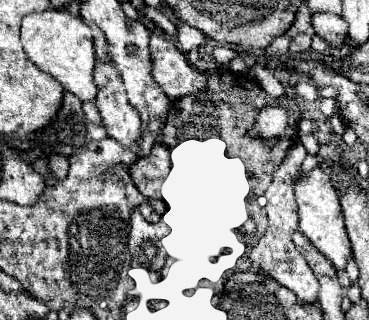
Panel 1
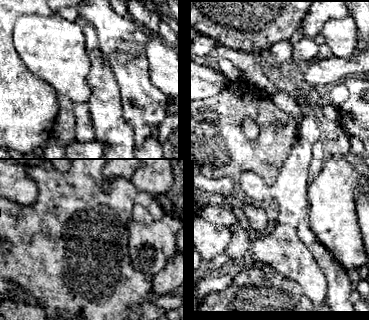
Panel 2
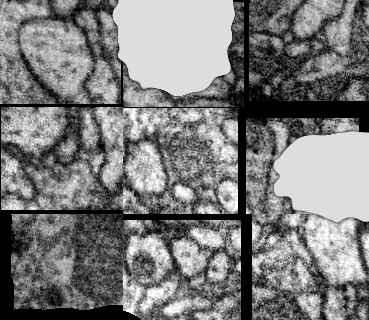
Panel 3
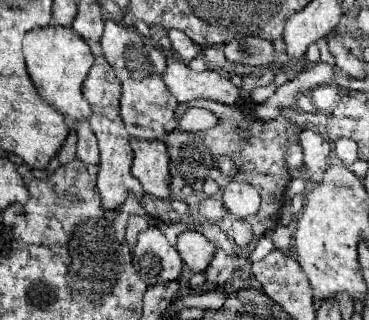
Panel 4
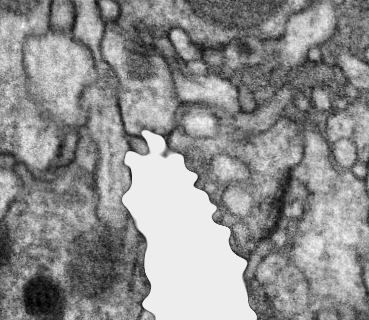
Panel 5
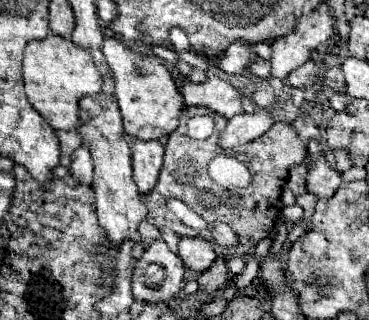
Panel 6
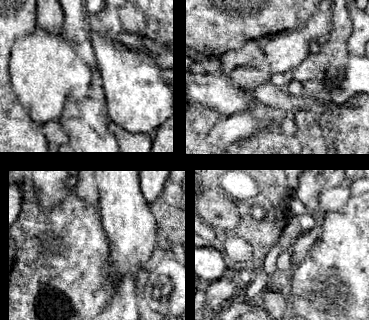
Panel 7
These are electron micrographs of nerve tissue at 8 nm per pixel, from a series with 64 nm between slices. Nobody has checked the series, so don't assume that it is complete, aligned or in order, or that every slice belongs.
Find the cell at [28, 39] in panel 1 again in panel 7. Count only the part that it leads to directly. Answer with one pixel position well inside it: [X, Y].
[43, 71]

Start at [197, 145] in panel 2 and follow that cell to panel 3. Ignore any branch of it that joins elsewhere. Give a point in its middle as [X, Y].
[200, 155]

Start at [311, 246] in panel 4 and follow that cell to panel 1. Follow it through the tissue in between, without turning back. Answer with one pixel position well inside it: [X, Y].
[321, 221]

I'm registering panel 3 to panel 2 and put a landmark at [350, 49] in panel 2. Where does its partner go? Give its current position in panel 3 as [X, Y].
[347, 42]

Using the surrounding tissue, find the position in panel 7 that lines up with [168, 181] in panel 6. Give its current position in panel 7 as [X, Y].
[176, 192]

